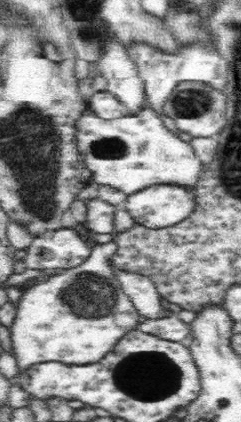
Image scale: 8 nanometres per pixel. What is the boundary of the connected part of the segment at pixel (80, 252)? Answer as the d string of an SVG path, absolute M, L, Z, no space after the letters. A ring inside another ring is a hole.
M61 227L34 237L25 249L23 261L31 270L60 272L81 265L89 257L92 246L72 228Z

